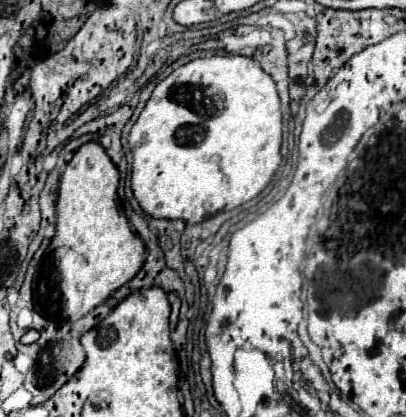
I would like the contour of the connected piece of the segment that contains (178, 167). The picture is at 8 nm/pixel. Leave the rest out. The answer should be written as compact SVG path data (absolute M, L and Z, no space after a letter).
M212 55L194 59L156 85L128 135L128 145L132 151L132 191L140 207L158 219L200 223L218 211L254 199L272 181L282 163L278 91L272 77L252 57Z

